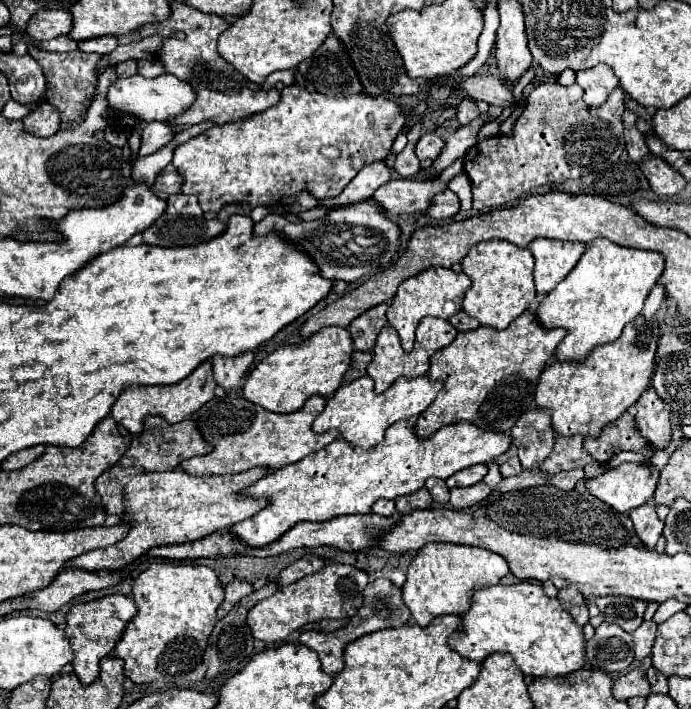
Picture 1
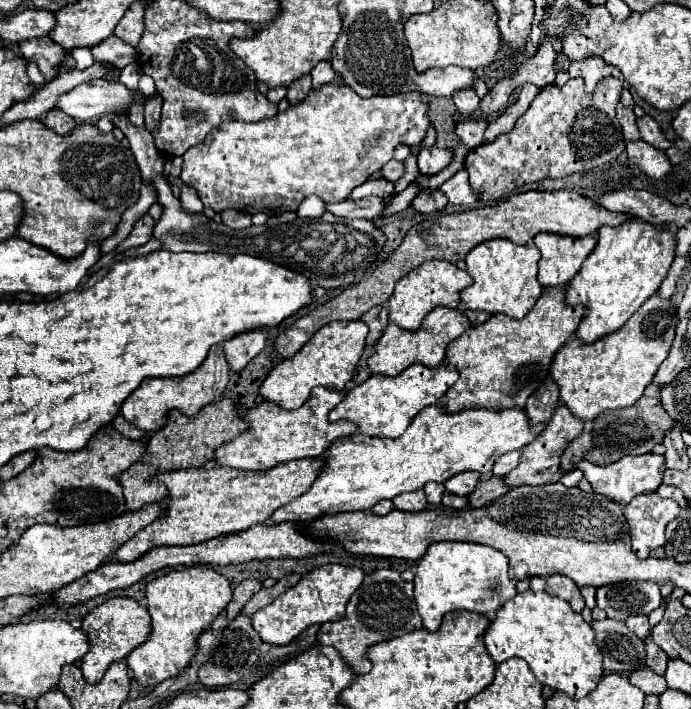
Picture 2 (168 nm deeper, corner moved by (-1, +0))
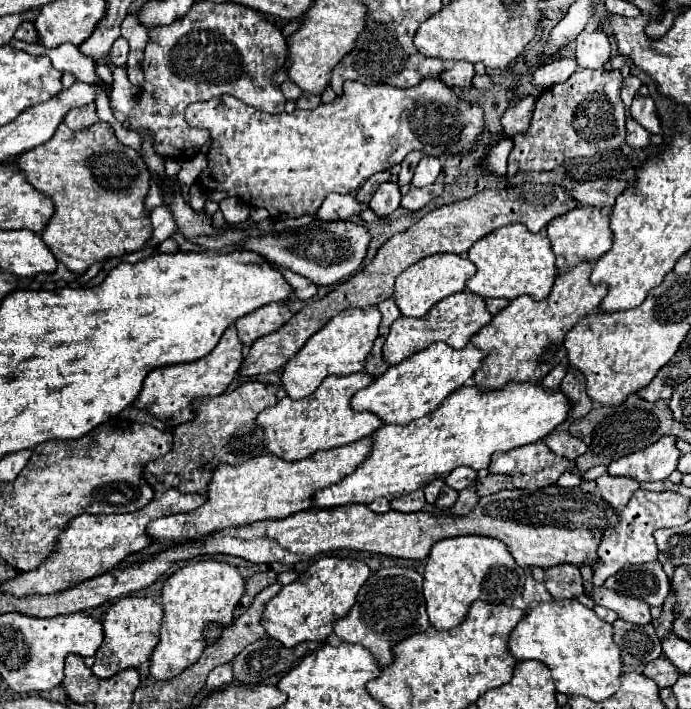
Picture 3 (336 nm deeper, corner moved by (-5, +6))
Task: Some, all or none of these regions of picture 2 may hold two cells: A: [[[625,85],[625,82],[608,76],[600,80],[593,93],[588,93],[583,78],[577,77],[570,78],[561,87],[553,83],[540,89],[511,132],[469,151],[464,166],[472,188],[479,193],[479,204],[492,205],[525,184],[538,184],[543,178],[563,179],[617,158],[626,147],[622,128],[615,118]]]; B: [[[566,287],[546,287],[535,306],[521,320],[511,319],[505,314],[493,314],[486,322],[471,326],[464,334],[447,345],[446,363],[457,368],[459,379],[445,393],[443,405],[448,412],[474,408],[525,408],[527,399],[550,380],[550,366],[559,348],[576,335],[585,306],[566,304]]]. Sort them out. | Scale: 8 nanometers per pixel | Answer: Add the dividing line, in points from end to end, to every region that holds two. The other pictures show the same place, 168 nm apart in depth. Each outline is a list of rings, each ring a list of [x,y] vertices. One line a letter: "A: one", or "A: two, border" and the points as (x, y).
A: one
B: one

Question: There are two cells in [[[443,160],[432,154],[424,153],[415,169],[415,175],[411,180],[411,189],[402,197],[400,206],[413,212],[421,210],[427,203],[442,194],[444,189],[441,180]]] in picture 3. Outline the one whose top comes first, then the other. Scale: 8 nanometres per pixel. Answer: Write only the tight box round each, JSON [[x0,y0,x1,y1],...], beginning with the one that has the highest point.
[[411,153,443,187],[400,180,444,212]]

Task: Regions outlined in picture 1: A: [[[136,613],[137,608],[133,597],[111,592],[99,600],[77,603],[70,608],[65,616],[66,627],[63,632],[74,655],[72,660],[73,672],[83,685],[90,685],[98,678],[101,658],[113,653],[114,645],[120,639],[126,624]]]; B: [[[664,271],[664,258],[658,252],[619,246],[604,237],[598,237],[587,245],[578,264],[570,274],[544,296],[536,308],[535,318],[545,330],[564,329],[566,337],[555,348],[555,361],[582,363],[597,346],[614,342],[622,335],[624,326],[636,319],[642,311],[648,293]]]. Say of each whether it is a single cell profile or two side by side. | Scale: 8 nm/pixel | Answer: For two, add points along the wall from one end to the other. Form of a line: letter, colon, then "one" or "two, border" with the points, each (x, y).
A: one
B: one

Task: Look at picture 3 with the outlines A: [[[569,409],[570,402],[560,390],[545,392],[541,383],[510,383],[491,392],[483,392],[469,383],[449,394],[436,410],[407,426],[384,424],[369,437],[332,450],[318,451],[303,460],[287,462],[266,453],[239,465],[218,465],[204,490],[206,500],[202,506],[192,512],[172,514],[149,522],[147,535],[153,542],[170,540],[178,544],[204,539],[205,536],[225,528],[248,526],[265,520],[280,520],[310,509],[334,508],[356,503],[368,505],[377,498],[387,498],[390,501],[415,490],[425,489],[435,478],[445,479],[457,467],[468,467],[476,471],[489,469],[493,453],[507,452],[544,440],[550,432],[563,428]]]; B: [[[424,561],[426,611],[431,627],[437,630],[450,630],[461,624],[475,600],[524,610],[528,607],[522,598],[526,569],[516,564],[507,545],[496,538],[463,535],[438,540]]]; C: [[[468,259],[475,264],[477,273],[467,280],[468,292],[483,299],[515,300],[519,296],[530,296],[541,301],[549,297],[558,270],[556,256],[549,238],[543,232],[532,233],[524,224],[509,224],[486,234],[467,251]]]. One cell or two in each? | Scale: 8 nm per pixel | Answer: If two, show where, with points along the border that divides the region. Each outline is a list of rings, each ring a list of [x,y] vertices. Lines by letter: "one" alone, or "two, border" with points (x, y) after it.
A: two, border (367, 438), (370, 440), (368, 454), (352, 471), (321, 488), (310, 499), (313, 508)
B: one
C: one

